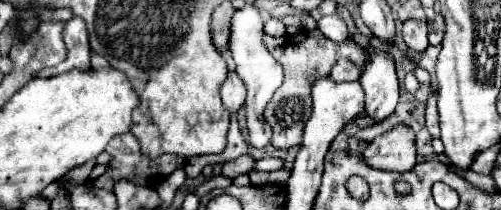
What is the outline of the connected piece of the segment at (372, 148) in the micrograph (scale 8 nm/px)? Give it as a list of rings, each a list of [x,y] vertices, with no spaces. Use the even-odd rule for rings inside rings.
[[[397,124],[393,130],[377,136],[365,148],[365,160],[379,170],[409,172],[415,166],[415,132],[405,124]]]

